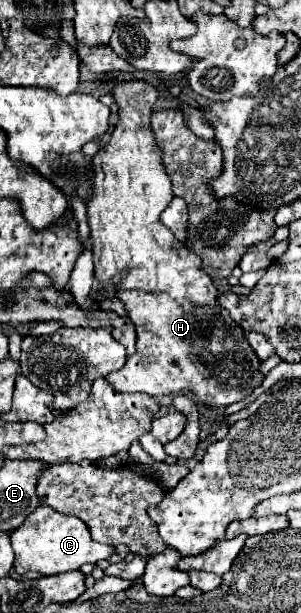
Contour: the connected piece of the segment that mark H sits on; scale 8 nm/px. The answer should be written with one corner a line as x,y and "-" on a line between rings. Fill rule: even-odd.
133,80
133,82
119,82
113,88
113,98
115,104
119,106
119,122
111,134
111,140
93,156
93,196
91,202
87,202
87,222
91,228
91,250
93,250
93,264
95,264
95,278
99,280
101,286
105,286
109,282
109,278
113,278
117,272
123,272
125,276
121,278
121,282
117,284
117,298
125,302
125,308
129,312
131,322
135,324
137,330
137,352
133,356
127,358
125,366
117,372
111,372
105,376
105,380
117,390
117,392
127,392
127,394
149,394
149,396
165,396
165,394
189,394
191,398
199,400
199,402
207,402
213,408
223,408
227,404
239,402
245,396
249,396
253,392
253,388
257,388
263,382
263,376
259,374
259,358
255,356
255,352
251,350
251,346
245,340
245,332
239,328
237,322
233,322
233,318
227,314
227,310
223,310
217,304
217,288
213,286
213,280
201,270
201,258
195,256
191,250
187,250
187,246
183,246
181,242
177,242
171,234
171,230
167,230
167,226
161,224
159,216
161,212
171,204
173,200
173,192
171,192
171,180
167,176
167,172
163,170
163,154
159,152
153,128
151,128
151,114
153,114
153,106
159,98
159,92
155,90
153,84
145,82
145,80

